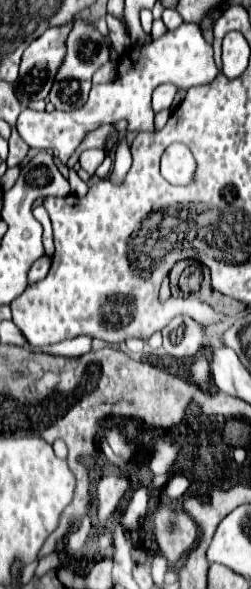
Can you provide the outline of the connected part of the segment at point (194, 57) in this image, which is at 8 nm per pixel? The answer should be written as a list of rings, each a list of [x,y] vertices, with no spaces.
[[[181,24],[177,30],[167,32],[165,36],[151,40],[141,48],[129,48],[119,64],[117,78],[109,84],[93,86],[89,100],[83,108],[71,112],[37,112],[25,108],[17,118],[17,132],[27,142],[29,148],[37,150],[53,150],[65,162],[77,150],[77,146],[85,140],[85,134],[97,130],[99,126],[111,124],[122,119],[129,122],[129,130],[133,132],[155,132],[153,110],[151,110],[151,92],[165,82],[175,86],[191,88],[199,84],[209,84],[217,76],[217,66],[213,62],[213,48],[201,36],[197,24]]]

